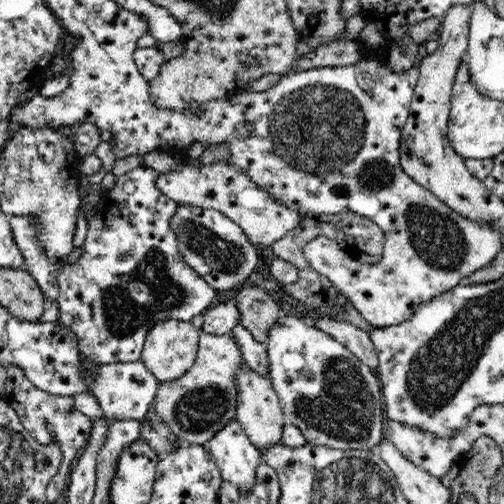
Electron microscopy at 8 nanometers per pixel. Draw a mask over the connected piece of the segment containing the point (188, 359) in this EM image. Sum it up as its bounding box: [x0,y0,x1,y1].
[141,320,200,383]

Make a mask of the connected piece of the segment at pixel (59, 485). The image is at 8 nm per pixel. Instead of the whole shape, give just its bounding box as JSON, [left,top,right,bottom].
[2,365,93,503]

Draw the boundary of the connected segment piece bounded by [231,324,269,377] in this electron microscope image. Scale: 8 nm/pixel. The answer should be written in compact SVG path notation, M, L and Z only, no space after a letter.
M236 324L232 328L232 336L239 345L244 357L245 364L257 372L260 376L268 377L268 352L265 344L260 344L254 340L241 324Z

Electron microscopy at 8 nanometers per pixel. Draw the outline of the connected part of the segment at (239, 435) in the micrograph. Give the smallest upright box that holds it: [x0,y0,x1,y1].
[206,420,263,494]

